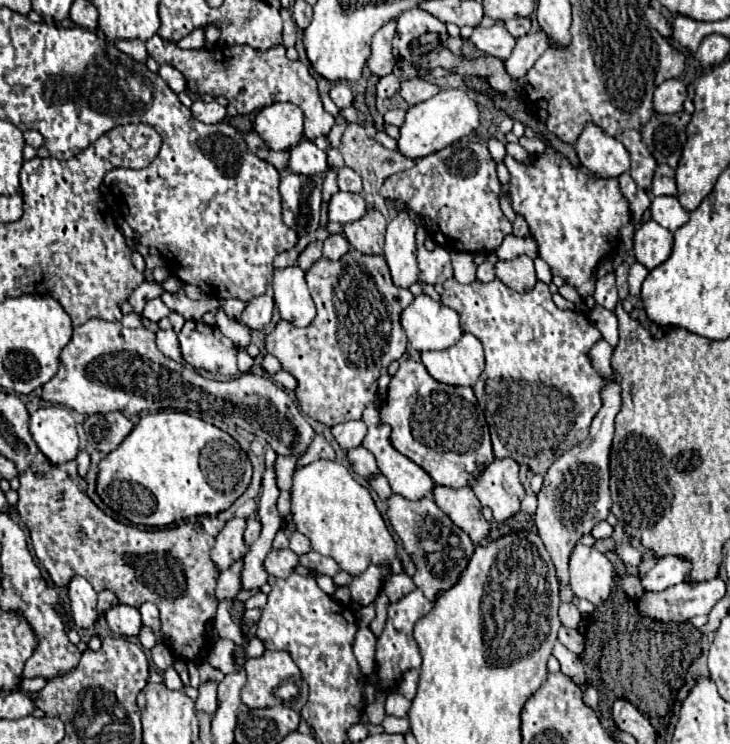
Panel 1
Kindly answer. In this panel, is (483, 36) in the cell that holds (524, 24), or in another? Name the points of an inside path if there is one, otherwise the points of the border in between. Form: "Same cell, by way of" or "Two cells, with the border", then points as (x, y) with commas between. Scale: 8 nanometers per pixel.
Two cells, with the border (503, 22), (505, 28), (508, 30), (508, 33), (517, 40)

